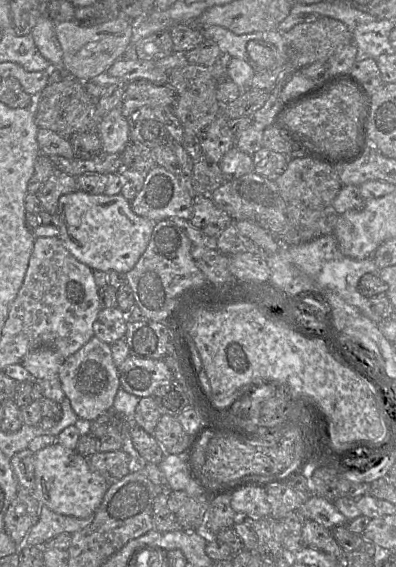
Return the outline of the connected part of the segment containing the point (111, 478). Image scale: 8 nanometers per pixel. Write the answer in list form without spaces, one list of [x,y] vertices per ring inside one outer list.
[[[124,450],[96,453],[89,459],[92,471],[100,474],[109,485],[112,485],[130,473],[131,457]]]

